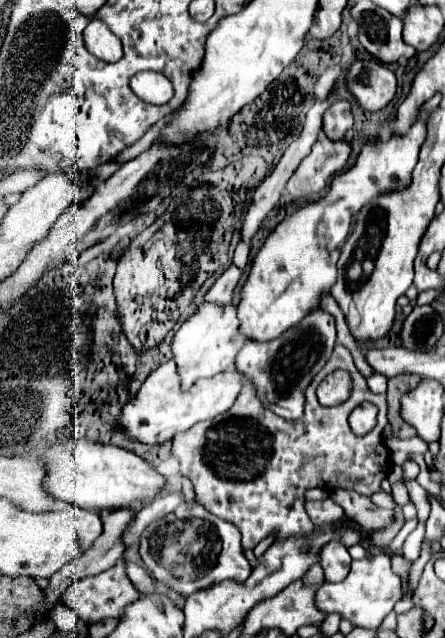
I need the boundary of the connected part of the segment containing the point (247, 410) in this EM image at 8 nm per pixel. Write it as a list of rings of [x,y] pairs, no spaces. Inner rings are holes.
[[[341,344],[335,346],[329,362],[323,366],[323,370],[313,378],[309,384],[309,390],[305,390],[305,412],[301,420],[285,422],[281,416],[273,414],[273,410],[261,406],[261,400],[257,398],[253,384],[246,380],[241,394],[237,396],[235,404],[219,414],[213,420],[199,422],[193,426],[193,430],[181,432],[173,440],[173,454],[181,464],[181,474],[187,476],[197,492],[197,504],[201,504],[205,510],[211,514],[235,524],[241,532],[241,546],[243,548],[255,548],[257,542],[261,542],[267,534],[277,532],[277,538],[287,538],[295,534],[311,534],[313,524],[309,516],[305,514],[305,498],[303,494],[309,488],[325,488],[325,490],[335,490],[336,488],[355,490],[357,494],[371,496],[381,488],[381,480],[387,478],[391,470],[391,458],[383,442],[383,428],[387,426],[387,402],[385,394],[373,394],[365,382],[365,378],[359,374],[359,370],[353,364],[353,358],[349,350]],[[335,370],[347,370],[353,380],[351,396],[341,402],[339,406],[325,408],[317,402],[315,388],[317,384]],[[361,402],[371,402],[379,404],[379,414],[377,414],[377,424],[371,432],[365,436],[355,436],[349,428],[349,414],[353,412],[355,406]]]

